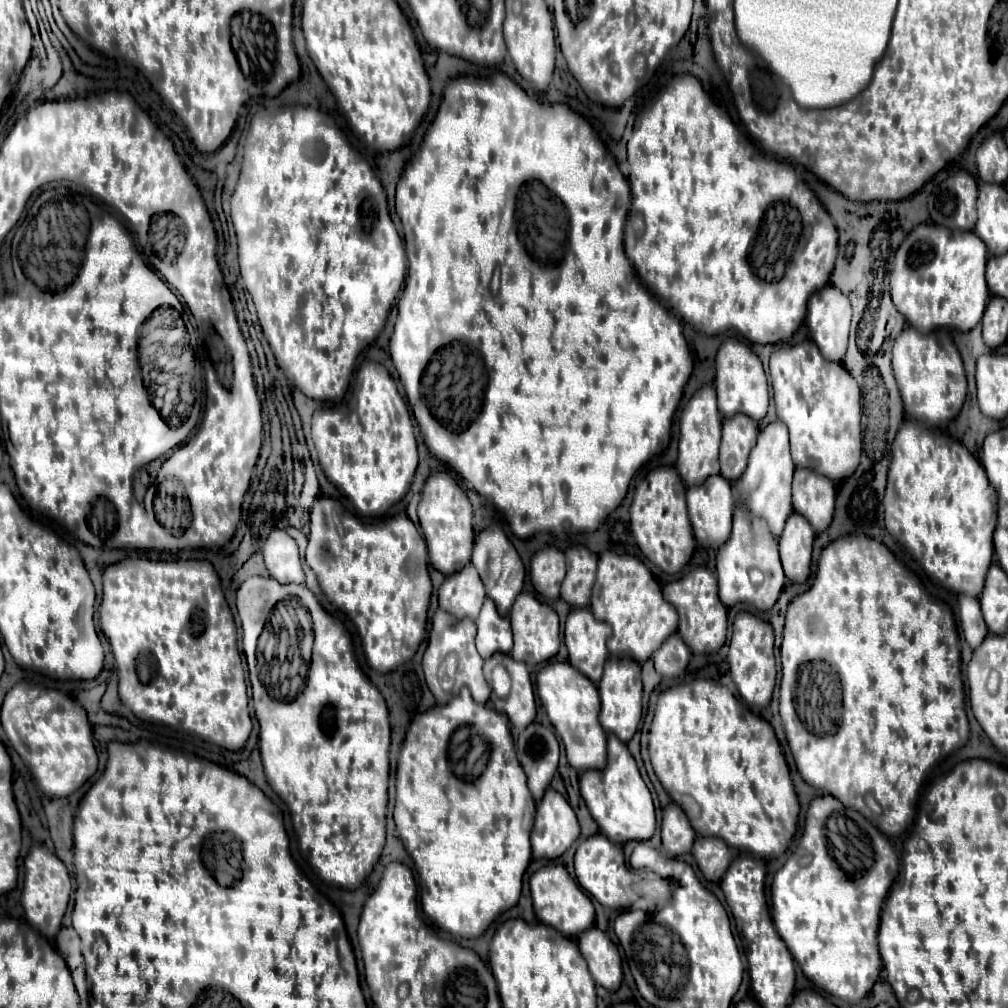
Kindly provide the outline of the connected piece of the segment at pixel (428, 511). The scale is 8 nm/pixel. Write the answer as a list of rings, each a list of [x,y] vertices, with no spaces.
[[[433,472],[423,486],[421,502],[419,502],[419,524],[429,548],[429,560],[435,570],[445,576],[451,576],[465,568],[471,558],[473,548],[473,512],[465,492],[457,486],[457,482],[445,472]]]

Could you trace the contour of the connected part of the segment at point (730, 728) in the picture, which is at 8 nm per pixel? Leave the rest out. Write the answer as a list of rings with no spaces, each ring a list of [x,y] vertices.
[[[693,680],[661,692],[649,732],[649,756],[659,782],[671,800],[683,808],[697,834],[717,836],[729,846],[759,858],[777,858],[789,848],[797,830],[799,800],[785,756],[771,724],[741,706],[725,686],[715,680]]]

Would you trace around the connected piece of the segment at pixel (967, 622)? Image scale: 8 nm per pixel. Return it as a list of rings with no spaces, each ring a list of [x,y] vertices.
[[[959,596],[959,608],[961,608],[961,626],[965,640],[971,646],[971,650],[975,650],[989,634],[989,630],[985,628],[985,620],[981,616],[981,606],[977,604],[977,598]]]

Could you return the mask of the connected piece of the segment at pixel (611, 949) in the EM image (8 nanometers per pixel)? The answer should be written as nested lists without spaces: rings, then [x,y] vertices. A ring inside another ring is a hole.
[[[589,928],[589,932],[583,932],[577,938],[577,946],[591,970],[595,984],[611,992],[619,990],[623,972],[617,946],[599,928]]]

